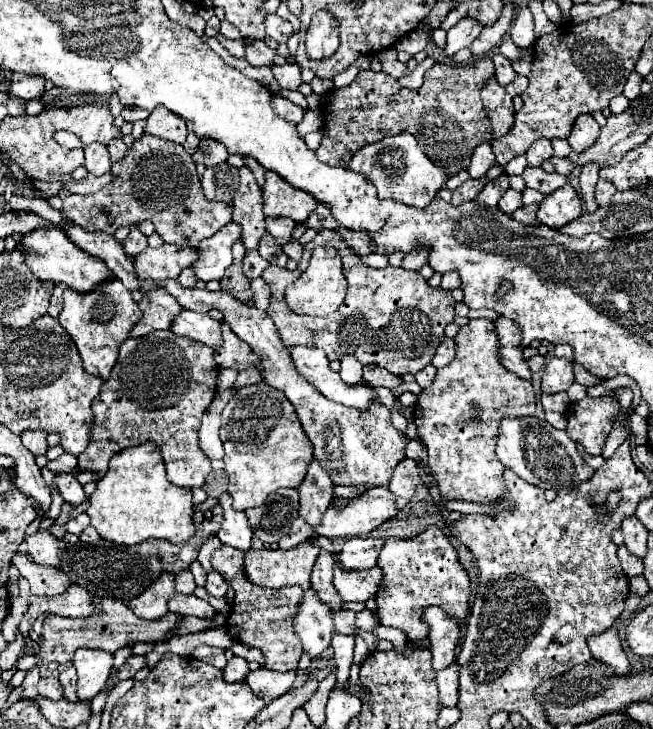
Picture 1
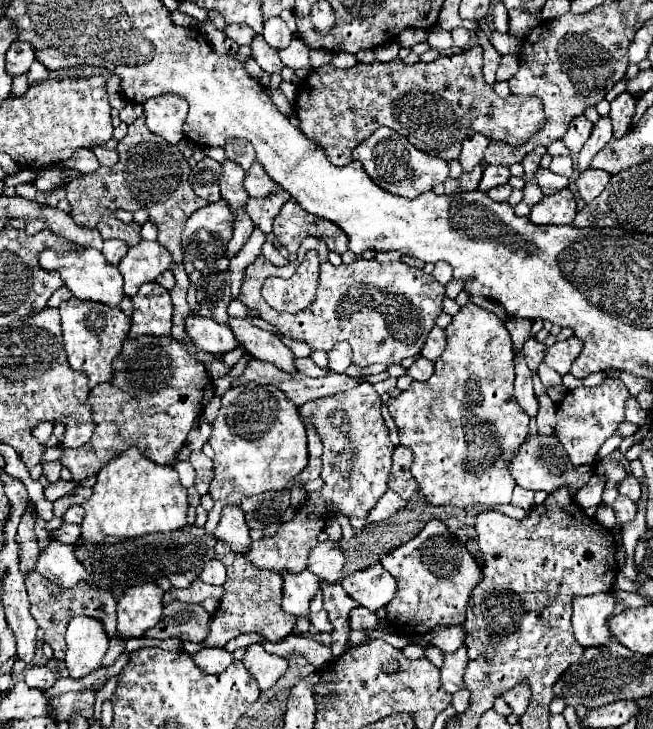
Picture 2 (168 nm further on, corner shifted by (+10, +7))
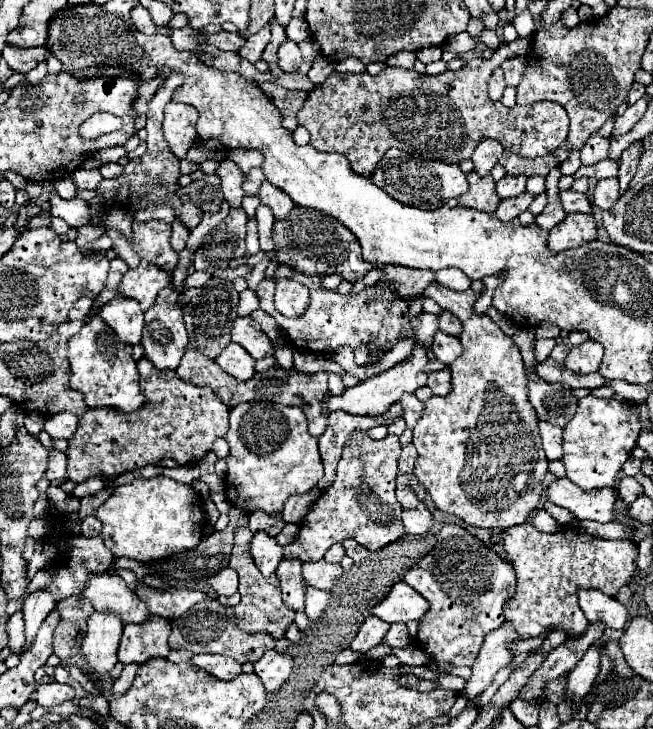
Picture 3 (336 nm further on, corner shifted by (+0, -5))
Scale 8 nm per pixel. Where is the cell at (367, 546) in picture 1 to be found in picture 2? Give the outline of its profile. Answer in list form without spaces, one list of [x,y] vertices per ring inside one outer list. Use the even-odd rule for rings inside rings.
[[[331,540],[317,544],[313,548],[313,552],[309,552],[309,560],[307,566],[313,574],[317,574],[319,578],[325,578],[329,582],[337,582],[341,576],[345,564],[345,554],[341,550],[341,546],[333,544]]]

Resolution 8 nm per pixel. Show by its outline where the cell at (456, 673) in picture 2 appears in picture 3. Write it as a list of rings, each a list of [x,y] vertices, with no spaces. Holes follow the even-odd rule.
[[[503,622],[501,628],[489,632],[485,636],[485,642],[479,650],[479,656],[477,656],[475,664],[471,666],[473,676],[465,682],[465,692],[467,692],[469,700],[479,696],[491,684],[493,676],[501,668],[505,668],[505,664],[515,656],[509,646],[517,640],[521,640],[521,638],[511,622]]]

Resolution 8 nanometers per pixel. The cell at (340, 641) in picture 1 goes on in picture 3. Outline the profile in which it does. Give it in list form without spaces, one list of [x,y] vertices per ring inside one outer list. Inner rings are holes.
[[[307,588],[305,592],[305,614],[309,620],[317,620],[323,614],[323,608],[327,606],[329,592],[327,590],[317,590],[317,588]]]

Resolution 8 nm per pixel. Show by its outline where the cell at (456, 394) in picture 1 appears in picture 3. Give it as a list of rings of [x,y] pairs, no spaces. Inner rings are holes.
[[[431,282],[423,296],[433,298],[441,308],[455,312],[463,320],[463,332],[459,336],[463,354],[451,364],[453,392],[441,398],[431,396],[425,402],[423,416],[413,430],[413,444],[419,454],[419,462],[415,462],[413,472],[439,510],[457,514],[471,526],[507,530],[511,526],[523,524],[539,508],[549,460],[541,446],[535,410],[527,400],[527,376],[523,372],[523,358],[519,348],[489,316],[473,314],[473,302],[479,294],[475,294],[471,288],[465,292],[455,292],[437,282]]]

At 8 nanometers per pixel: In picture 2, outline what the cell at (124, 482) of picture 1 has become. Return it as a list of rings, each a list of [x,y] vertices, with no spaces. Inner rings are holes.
[[[131,446],[97,472],[93,494],[83,504],[85,518],[81,524],[81,538],[99,542],[105,536],[139,538],[155,532],[173,532],[187,524],[187,508],[187,490],[181,486],[177,472],[153,464],[139,448]]]

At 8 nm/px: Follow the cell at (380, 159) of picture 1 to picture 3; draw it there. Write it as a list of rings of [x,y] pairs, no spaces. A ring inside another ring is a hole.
[[[389,148],[383,154],[383,160],[379,160],[371,180],[399,202],[415,206],[415,208],[431,208],[431,210],[443,206],[451,198],[459,198],[461,194],[469,190],[467,176],[461,172],[459,164],[427,160],[423,156],[409,154],[397,148]]]

